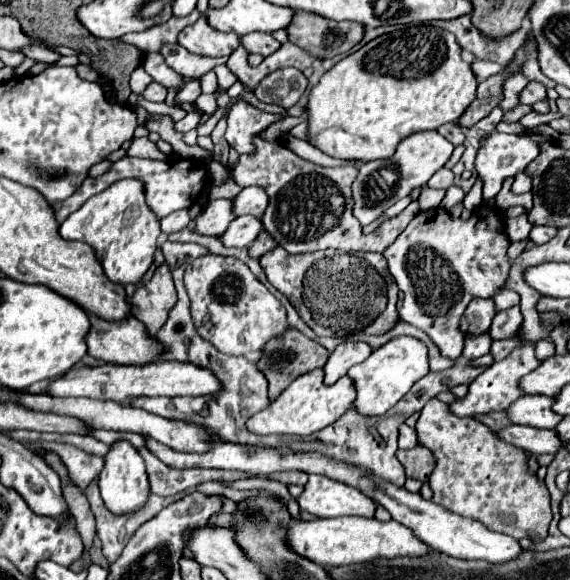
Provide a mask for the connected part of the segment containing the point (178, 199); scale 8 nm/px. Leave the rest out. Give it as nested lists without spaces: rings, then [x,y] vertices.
[[[125,157],[117,163],[113,163],[113,167],[99,175],[99,177],[87,177],[87,181],[83,181],[81,189],[71,195],[69,199],[61,201],[61,203],[53,203],[53,209],[57,213],[57,221],[63,223],[73,211],[77,211],[89,197],[101,193],[103,189],[107,189],[111,183],[115,183],[117,179],[141,179],[145,183],[145,195],[147,195],[147,205],[155,211],[155,215],[161,219],[173,211],[185,209],[193,203],[193,199],[197,199],[203,191],[203,181],[207,179],[207,171],[203,163],[193,163],[187,159],[167,159],[167,161],[153,161],[153,159],[137,159],[137,157]]]

